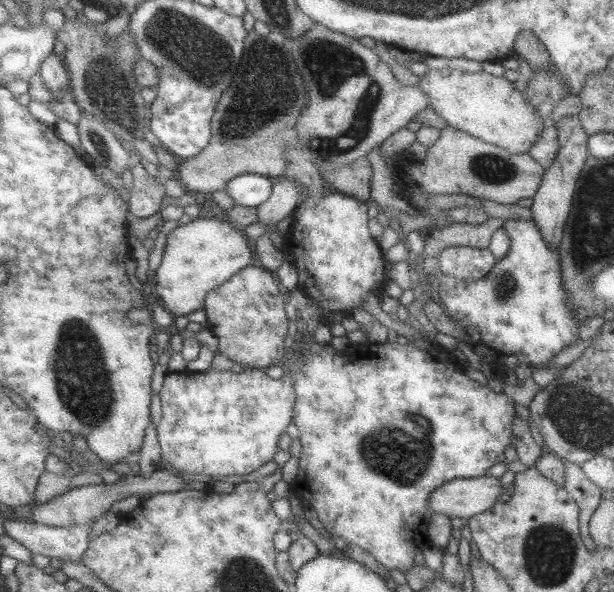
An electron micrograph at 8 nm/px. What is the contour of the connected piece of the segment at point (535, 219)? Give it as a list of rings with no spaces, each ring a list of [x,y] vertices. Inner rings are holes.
[[[577,115],[563,117],[552,125],[557,130],[559,149],[555,153],[553,163],[544,170],[539,187],[536,189],[528,207],[531,210],[531,221],[537,226],[541,239],[544,240],[547,247],[557,249],[558,252],[563,235],[563,227],[572,206],[575,180],[589,156],[587,150],[588,136],[585,134],[583,127],[581,127],[581,121],[579,121]]]

